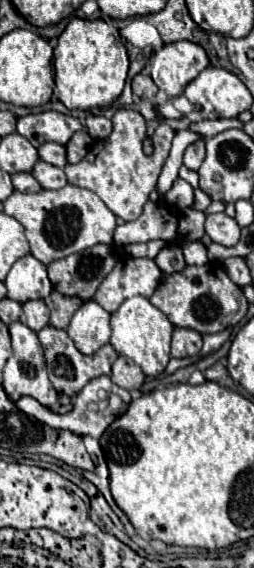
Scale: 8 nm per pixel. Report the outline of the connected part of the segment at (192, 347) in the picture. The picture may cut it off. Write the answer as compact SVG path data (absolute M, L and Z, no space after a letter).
M174 328L172 334L172 358L196 356L202 348L202 334L192 328Z

